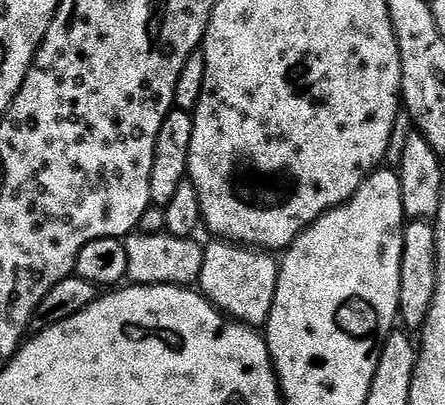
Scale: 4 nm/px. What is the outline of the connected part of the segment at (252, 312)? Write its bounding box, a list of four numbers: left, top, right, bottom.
[198,241,280,325]

